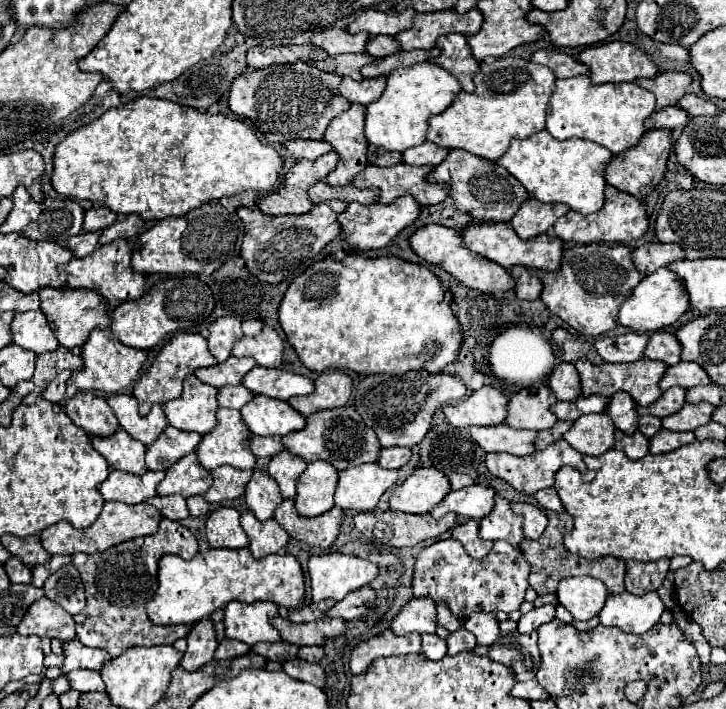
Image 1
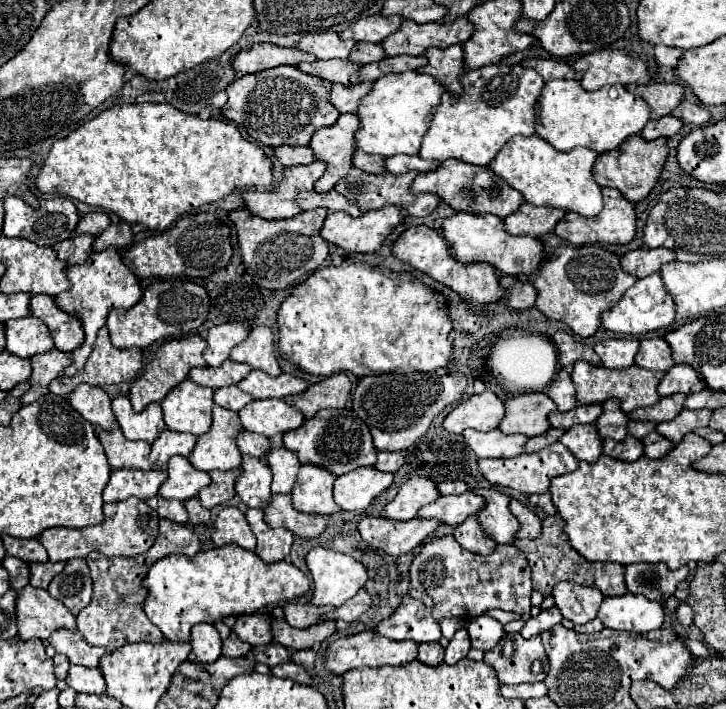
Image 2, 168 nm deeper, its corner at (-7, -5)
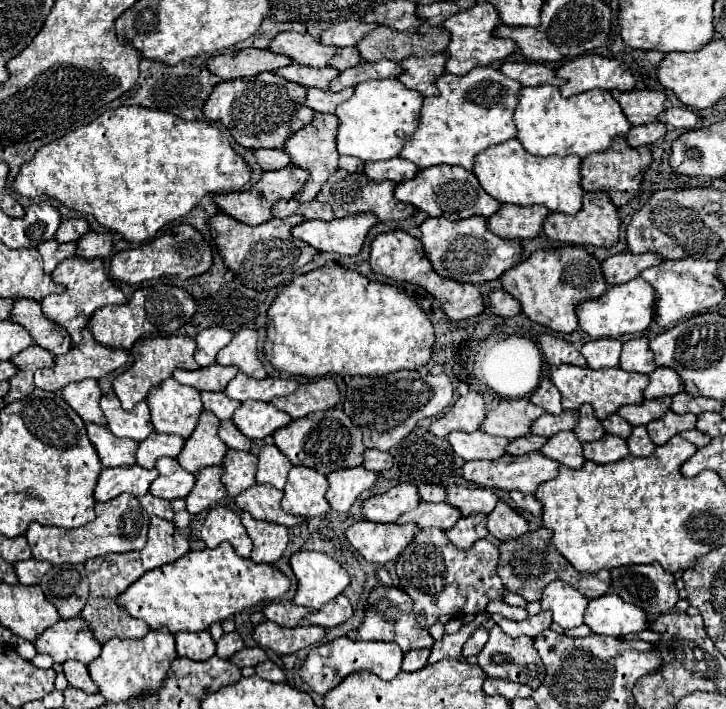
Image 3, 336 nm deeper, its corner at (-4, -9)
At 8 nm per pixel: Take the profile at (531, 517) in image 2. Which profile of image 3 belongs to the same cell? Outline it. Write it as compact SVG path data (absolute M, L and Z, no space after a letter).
M498 502L496 508L488 514L486 528L492 536L496 536L500 542L504 540L514 540L520 538L522 534L528 532L528 522L512 510L506 502Z

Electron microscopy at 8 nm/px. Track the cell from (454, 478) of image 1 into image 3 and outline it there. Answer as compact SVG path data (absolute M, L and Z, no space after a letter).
M420 484L420 486L418 486L418 496L420 496L420 500L424 500L424 502L442 502L442 500L444 500L444 488Z

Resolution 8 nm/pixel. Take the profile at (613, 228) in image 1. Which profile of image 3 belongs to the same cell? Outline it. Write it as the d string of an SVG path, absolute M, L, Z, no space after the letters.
M602 190L598 192L588 192L584 194L582 208L578 214L562 214L562 212L552 212L546 216L542 232L550 240L558 240L564 244L574 244L574 246L604 246L610 248L618 242L618 230L620 230L620 216L608 194Z

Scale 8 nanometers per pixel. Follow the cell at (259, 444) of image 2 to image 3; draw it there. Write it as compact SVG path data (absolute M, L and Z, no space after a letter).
M222 420L220 428L218 428L218 436L222 438L222 442L232 448L232 450L250 450L250 440L236 428L236 424L232 420Z

